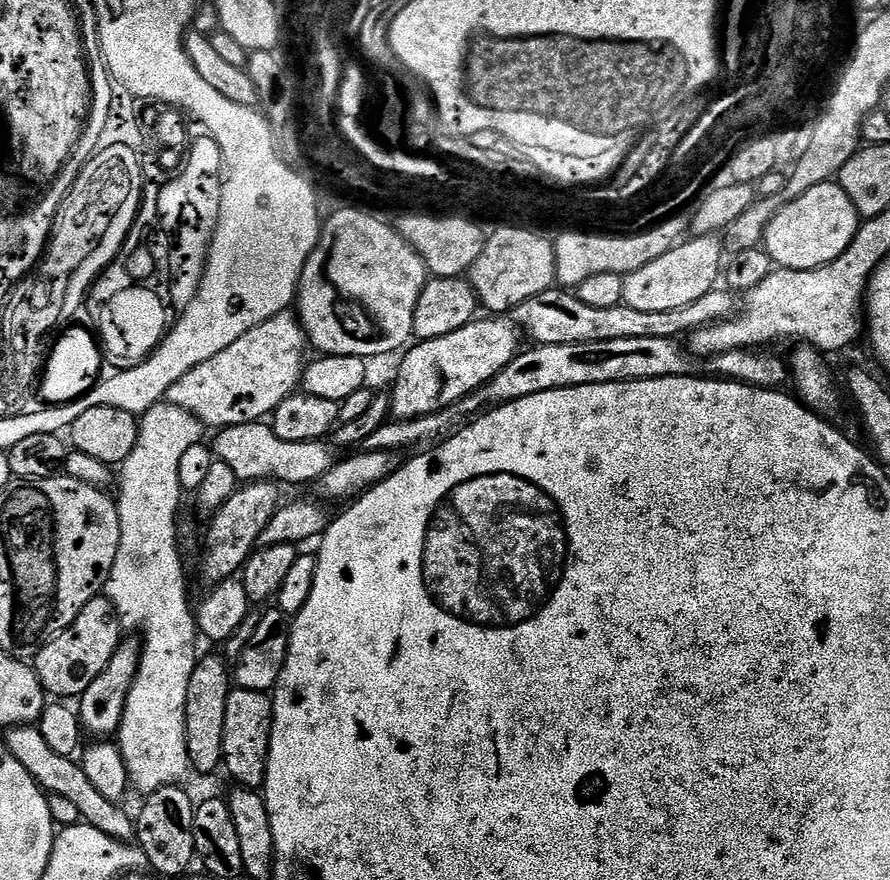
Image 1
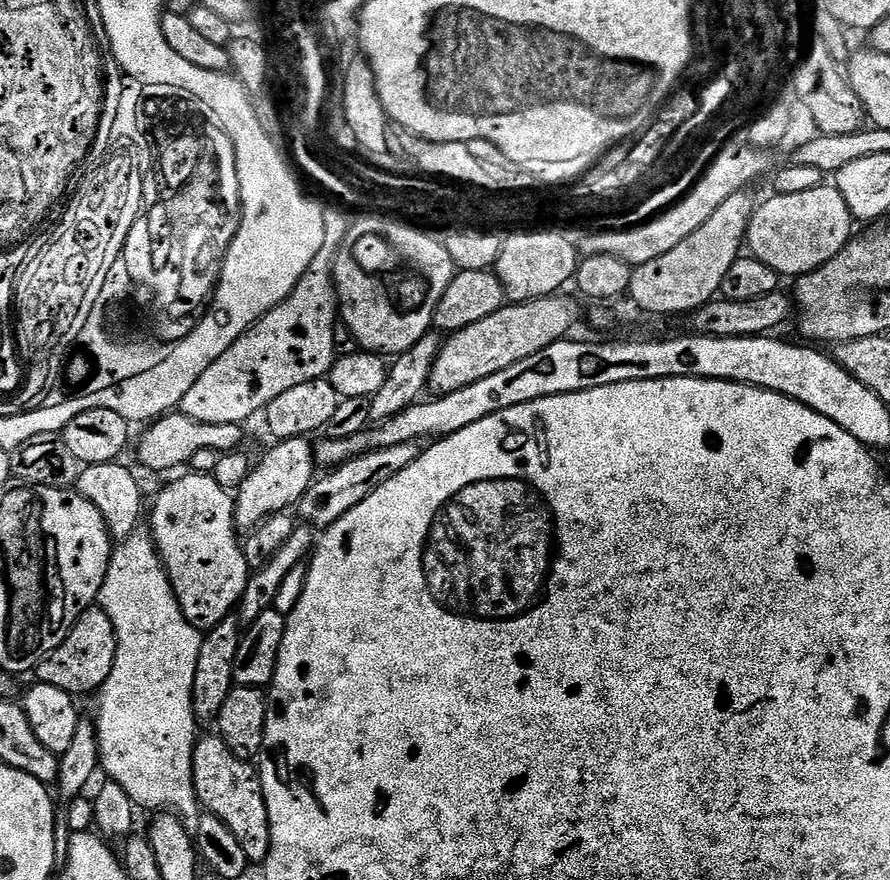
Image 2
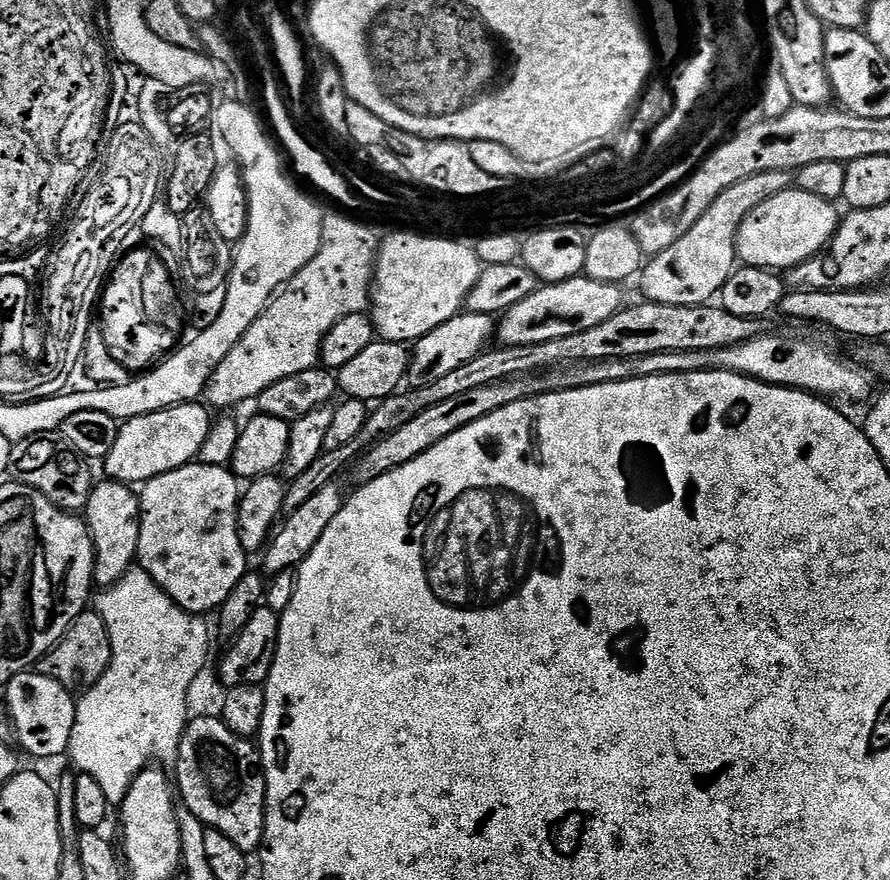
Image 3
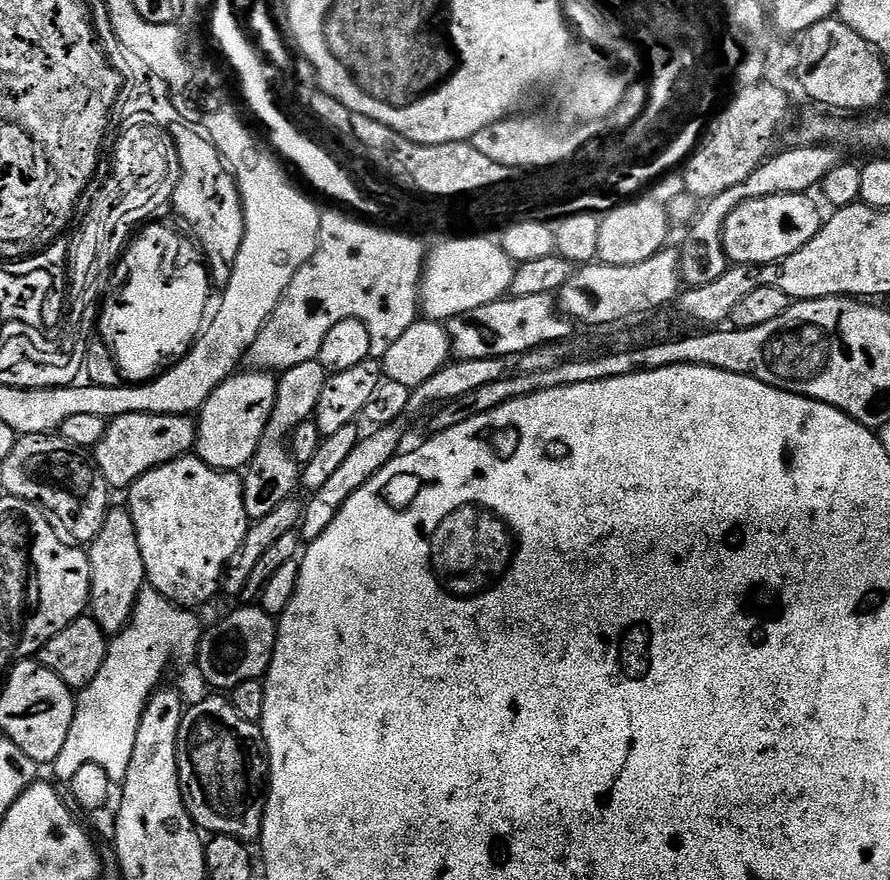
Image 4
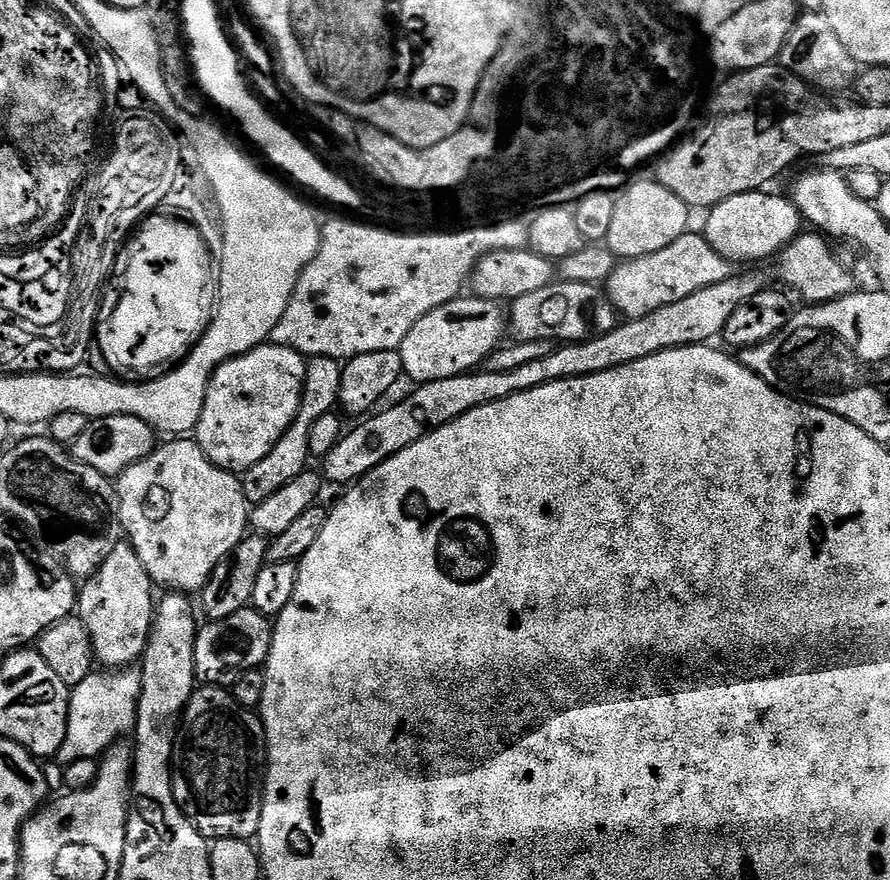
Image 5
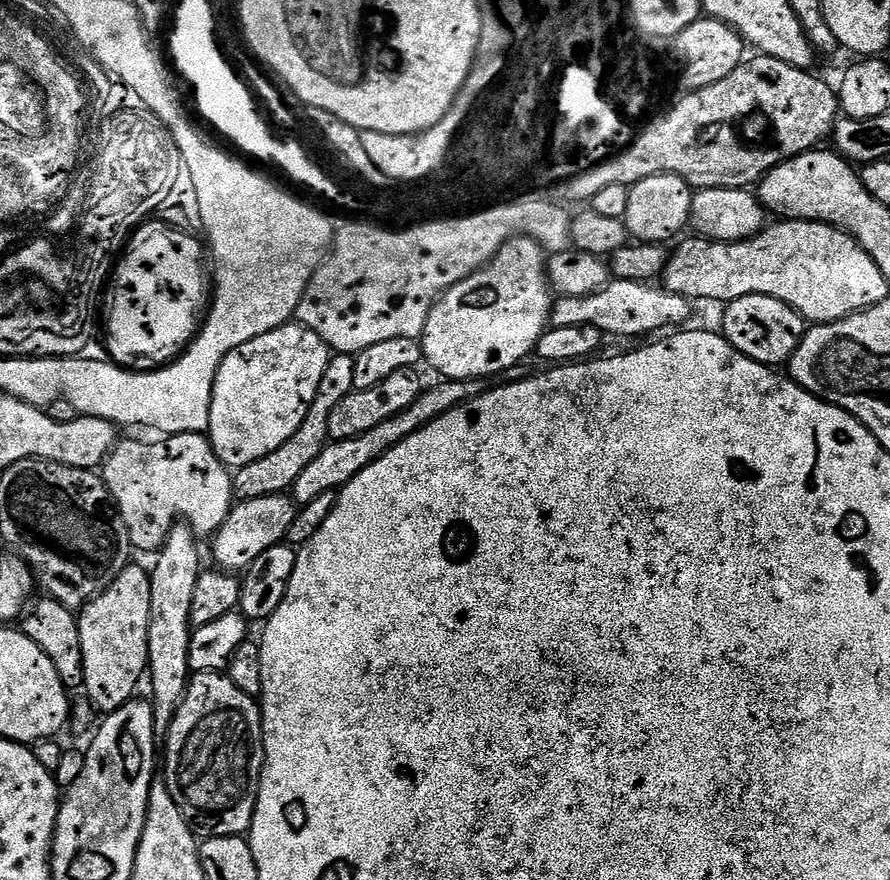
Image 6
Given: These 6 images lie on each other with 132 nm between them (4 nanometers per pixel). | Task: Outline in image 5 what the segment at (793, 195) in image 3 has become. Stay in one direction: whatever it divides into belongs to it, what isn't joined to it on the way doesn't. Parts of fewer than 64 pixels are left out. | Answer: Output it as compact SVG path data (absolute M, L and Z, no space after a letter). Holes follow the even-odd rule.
M757 190L754 192L743 192L734 198L726 198L726 202L715 204L707 213L708 221L702 227L702 234L710 242L710 246L714 246L714 250L718 250L718 254L722 254L728 260L739 262L739 260L764 260L767 256L775 257L784 251L784 247L801 235L802 229L805 227L806 221L800 215L800 211L796 209L795 204L787 195L771 196L771 191Z

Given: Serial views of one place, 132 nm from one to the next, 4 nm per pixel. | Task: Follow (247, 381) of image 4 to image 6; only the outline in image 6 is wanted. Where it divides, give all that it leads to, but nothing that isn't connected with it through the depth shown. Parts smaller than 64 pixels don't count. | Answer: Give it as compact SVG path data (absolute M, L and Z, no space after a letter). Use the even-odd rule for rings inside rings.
M299 322L278 326L258 338L250 338L238 350L230 350L214 378L206 433L220 461L235 470L274 454L282 442L290 439L306 422L333 355L314 330Z

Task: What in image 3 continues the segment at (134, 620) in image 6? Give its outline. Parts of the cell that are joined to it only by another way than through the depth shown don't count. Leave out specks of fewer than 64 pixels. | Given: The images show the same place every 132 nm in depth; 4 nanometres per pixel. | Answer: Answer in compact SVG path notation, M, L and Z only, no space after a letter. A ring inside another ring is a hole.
M111 478L104 480L93 487L84 511L96 550L94 580L101 589L117 584L134 567L140 541L140 499L137 493L120 481Z

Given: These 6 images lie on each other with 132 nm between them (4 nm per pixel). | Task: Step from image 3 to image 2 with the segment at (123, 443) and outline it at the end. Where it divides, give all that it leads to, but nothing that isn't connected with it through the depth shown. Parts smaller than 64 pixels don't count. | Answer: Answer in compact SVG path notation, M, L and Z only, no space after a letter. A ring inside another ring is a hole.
M173 410L159 420L151 421L144 430L140 436L140 445L136 448L141 466L152 472L168 472L179 464L187 465L192 453L200 448L209 448L219 454L237 451L243 445L240 443L244 440L245 429L239 424L203 424L179 410Z

